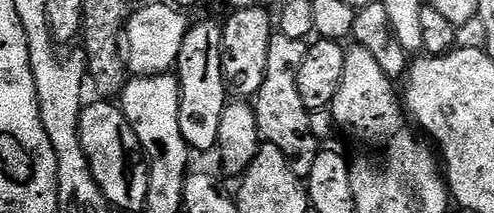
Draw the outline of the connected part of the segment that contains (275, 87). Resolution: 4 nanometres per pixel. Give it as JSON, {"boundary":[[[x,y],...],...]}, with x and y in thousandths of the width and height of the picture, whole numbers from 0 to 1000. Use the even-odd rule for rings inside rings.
{"boundary":[[[565,146],[555,150],[549,202],[540,221],[540,333],[536,380],[524,408],[516,460],[520,592],[528,620],[530,667],[565,690],[597,822],[621,840],[630,822],[630,784],[638,784],[638,746],[646,714],[646,657],[630,615],[630,516],[613,484],[605,446],[605,315],[613,315],[613,277],[621,258],[626,211],[605,183],[587,183]]]}

